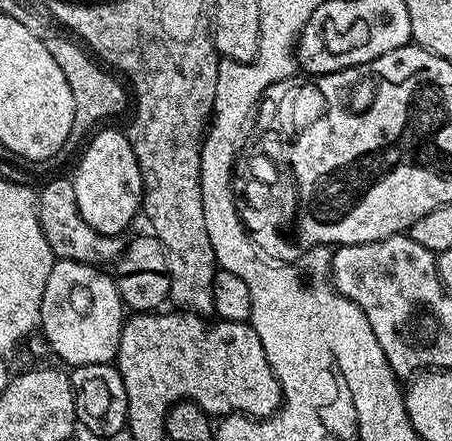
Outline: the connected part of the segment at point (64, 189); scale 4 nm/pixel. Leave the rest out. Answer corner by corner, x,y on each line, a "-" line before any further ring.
70,178
51,179
43,188
38,188
37,217
41,221
41,233
45,233
45,241
49,241
49,249
56,260
77,261
103,269
118,263
119,258
123,256
123,235
97,233
97,229
93,229
93,225
89,225
89,221
81,217
81,209
77,209
75,185

